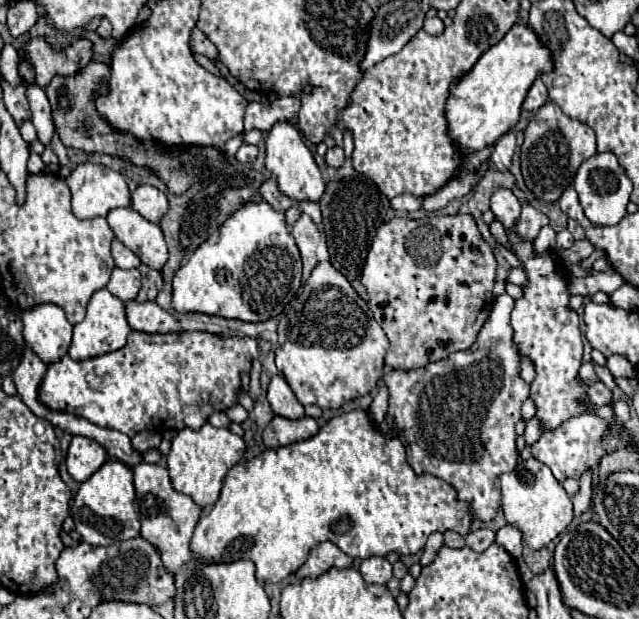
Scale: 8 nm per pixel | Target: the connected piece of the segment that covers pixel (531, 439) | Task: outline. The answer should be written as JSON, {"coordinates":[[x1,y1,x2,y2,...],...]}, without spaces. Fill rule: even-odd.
{"coordinates":[[531,419,529,423,527,423,527,429,525,429,525,445,527,447,531,447,537,439,539,439,539,435,541,435,541,427,539,427,539,423,537,423,537,419]]}

